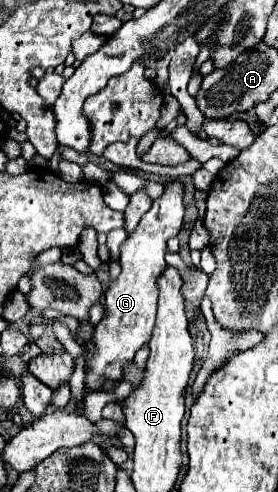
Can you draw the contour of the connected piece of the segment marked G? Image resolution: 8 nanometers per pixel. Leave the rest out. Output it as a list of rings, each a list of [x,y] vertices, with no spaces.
[[[171,182],[165,186],[165,194],[153,200],[153,206],[141,218],[139,226],[135,228],[135,234],[129,234],[129,238],[123,242],[119,252],[121,274],[117,280],[111,280],[109,288],[105,290],[105,316],[93,328],[91,342],[95,346],[95,354],[89,358],[87,364],[87,392],[103,390],[107,380],[117,384],[123,378],[123,366],[127,366],[127,362],[133,360],[137,350],[141,350],[151,340],[157,312],[157,278],[167,266],[167,240],[179,234],[183,214],[183,184]]]

